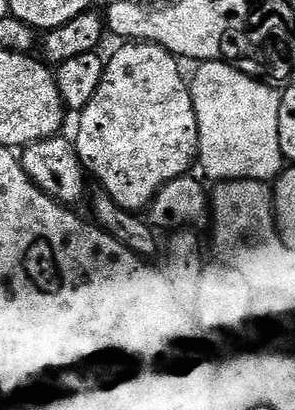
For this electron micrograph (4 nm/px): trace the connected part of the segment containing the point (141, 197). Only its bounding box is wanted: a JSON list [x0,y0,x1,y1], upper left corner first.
[73,40,199,212]

